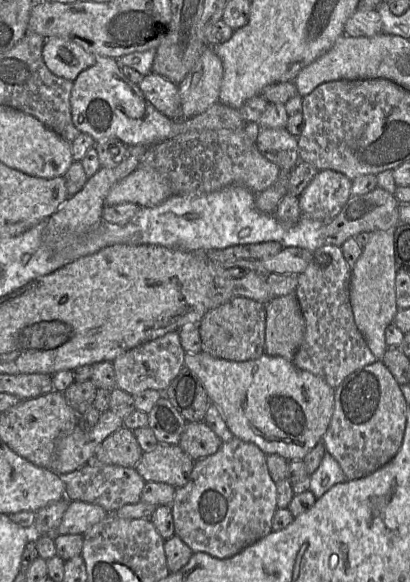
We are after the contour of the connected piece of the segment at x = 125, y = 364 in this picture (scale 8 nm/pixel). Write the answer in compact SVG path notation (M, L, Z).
M168 332L162 337L141 344L118 356L112 363L116 375L116 387L136 396L146 390L165 392L179 374L184 364L185 350L181 346L179 332Z

